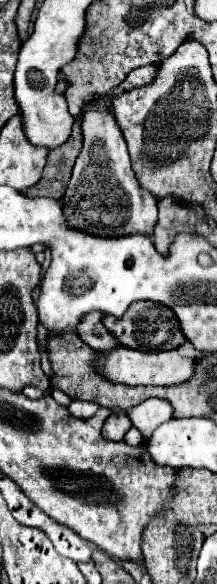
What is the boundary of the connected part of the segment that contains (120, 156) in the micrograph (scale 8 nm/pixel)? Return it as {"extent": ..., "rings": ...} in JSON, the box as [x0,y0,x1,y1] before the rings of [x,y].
{"extent":[63,100,157,236],"rings":[[[89,100],[83,110],[81,130],[83,148],[77,156],[73,176],[63,196],[63,210],[73,228],[85,230],[95,236],[125,236],[145,234],[151,236],[157,222],[157,198],[143,190],[131,170],[127,144],[111,108],[97,108]]]}

